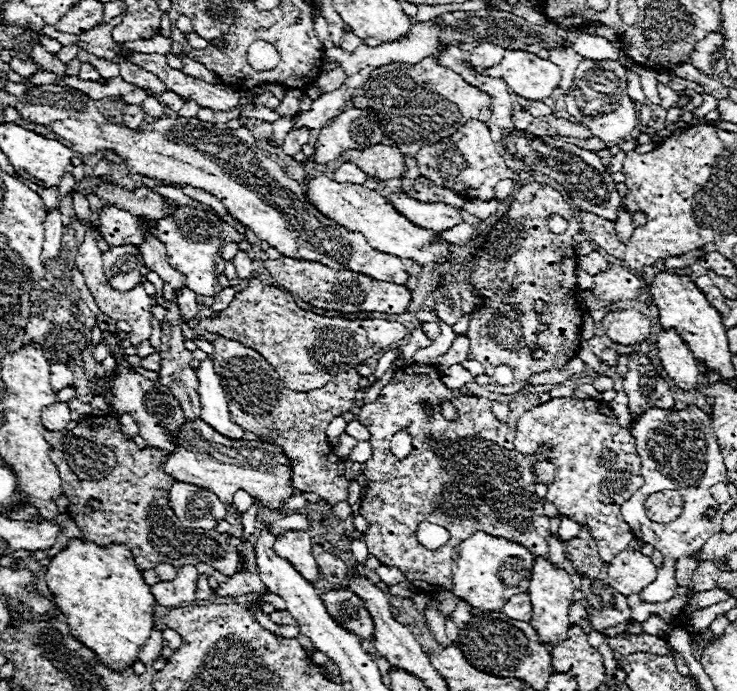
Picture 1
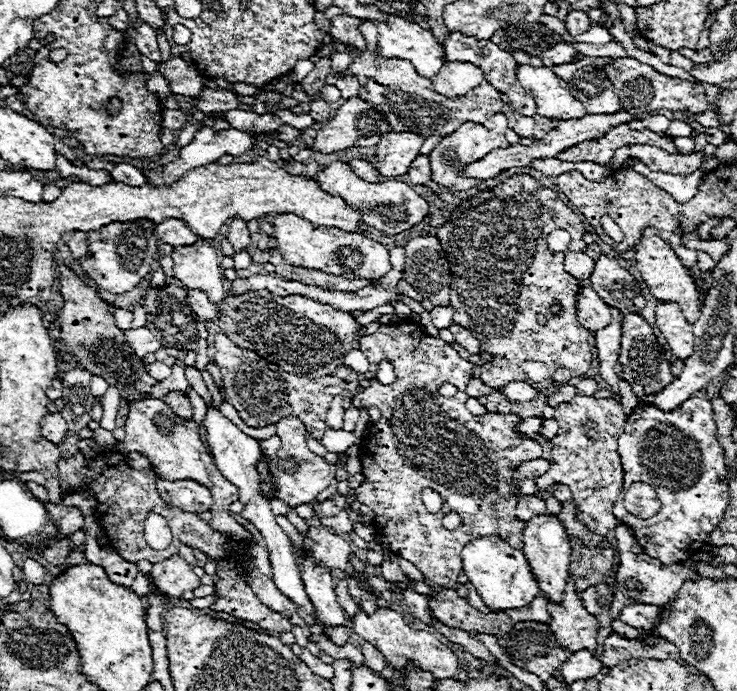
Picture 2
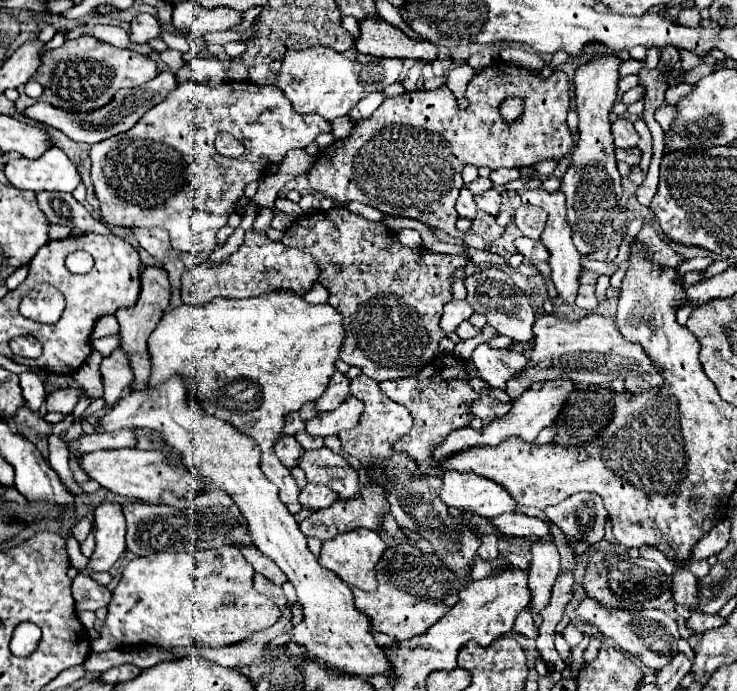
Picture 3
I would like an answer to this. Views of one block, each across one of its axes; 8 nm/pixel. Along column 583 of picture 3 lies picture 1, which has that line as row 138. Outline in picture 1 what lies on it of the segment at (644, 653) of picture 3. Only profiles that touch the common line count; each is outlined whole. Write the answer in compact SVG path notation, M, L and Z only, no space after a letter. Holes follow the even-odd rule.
M584 60L576 68L576 78L572 80L572 88L568 90L568 94L572 94L576 98L578 112L574 116L578 118L578 122L582 122L586 128L590 128L590 132L604 142L616 142L616 140L626 138L640 122L634 102L626 94L626 90L622 86L618 86L616 82L612 82L610 78L606 78L608 72L616 72L616 70L626 74L626 68L622 68L618 62Z

